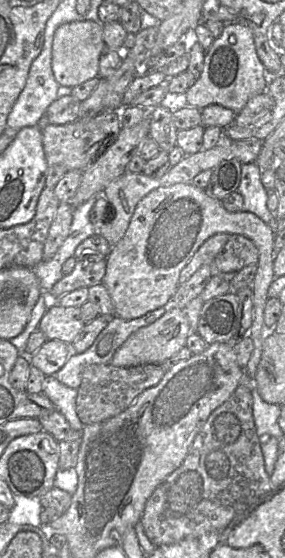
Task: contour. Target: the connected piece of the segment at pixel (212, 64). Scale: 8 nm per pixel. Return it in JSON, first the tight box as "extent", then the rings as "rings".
{"extent":[185,22,269,114],"rings":[[[243,22],[226,23],[221,35],[205,52],[203,70],[185,92],[186,101],[201,110],[208,105],[221,105],[238,114],[251,98],[267,90],[269,78],[256,53],[252,30]]]}

